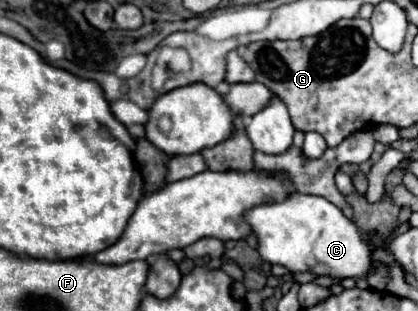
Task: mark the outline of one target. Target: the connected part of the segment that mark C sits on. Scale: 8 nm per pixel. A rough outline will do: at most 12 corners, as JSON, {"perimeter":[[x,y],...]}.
{"perimeter":[[325,197],[243,211],[263,261],[363,277],[371,245]]}

